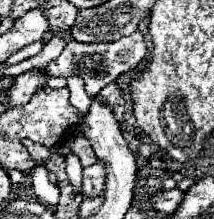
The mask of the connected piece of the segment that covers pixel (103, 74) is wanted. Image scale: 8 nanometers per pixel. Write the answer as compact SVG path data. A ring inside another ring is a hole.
M133 32L127 38L119 38L115 42L101 42L101 44L79 44L71 40L63 48L63 52L45 66L45 72L47 76L63 76L63 78L81 76L85 82L85 92L93 98L95 94L99 94L101 88L115 82L121 74L133 70L145 58L145 54L147 54L147 46L141 32Z

